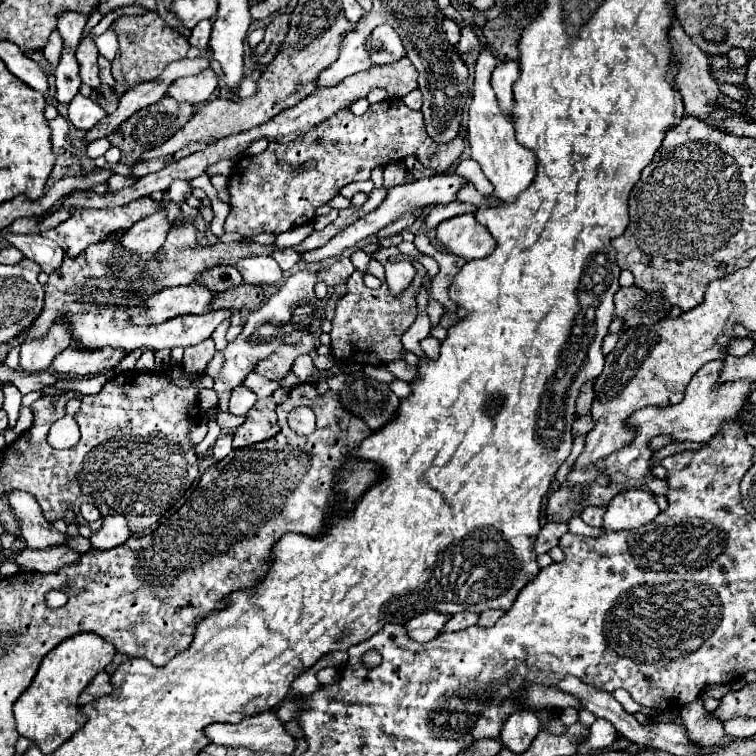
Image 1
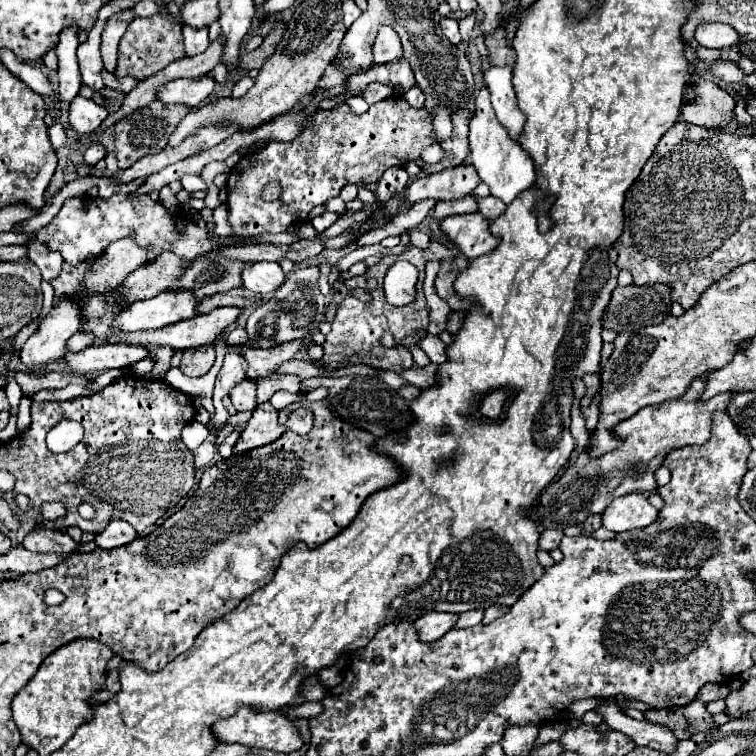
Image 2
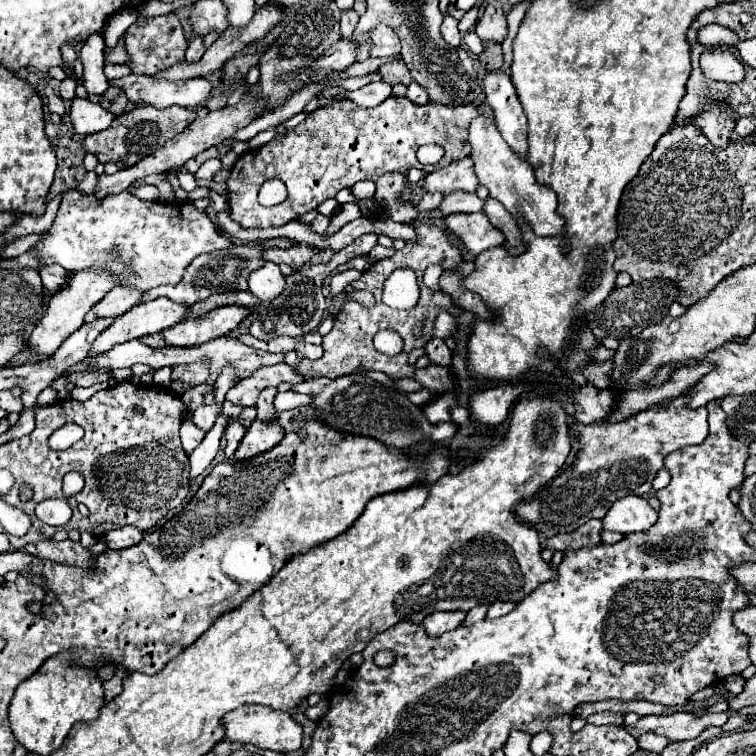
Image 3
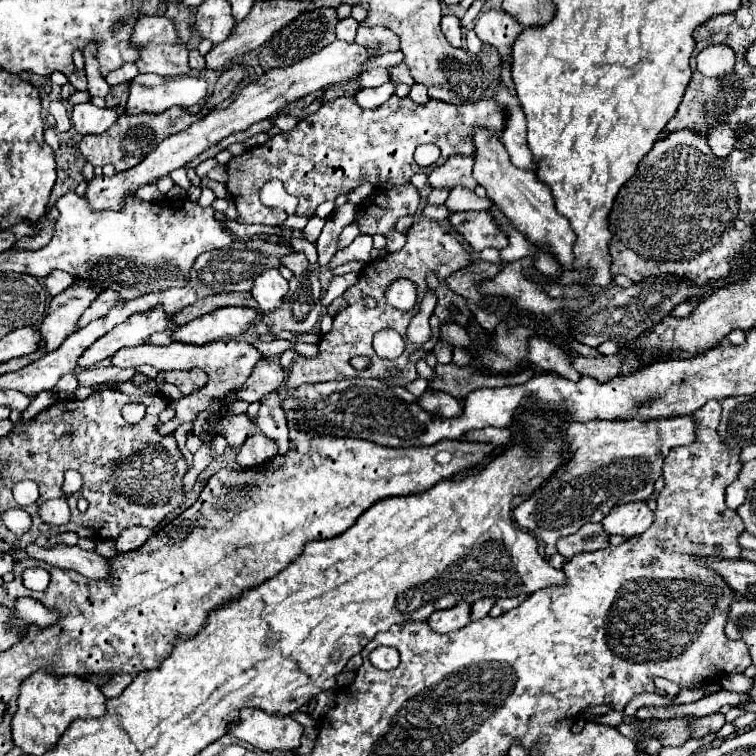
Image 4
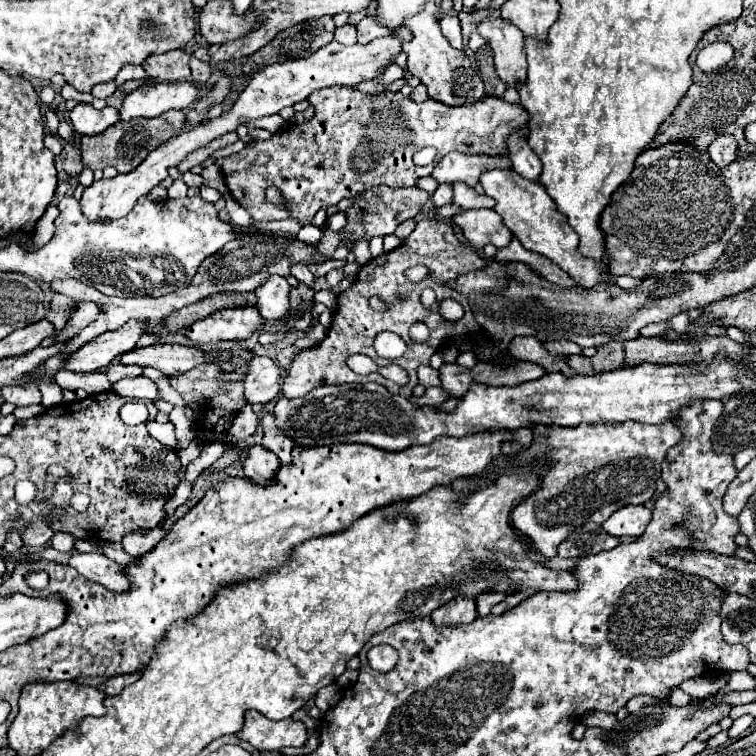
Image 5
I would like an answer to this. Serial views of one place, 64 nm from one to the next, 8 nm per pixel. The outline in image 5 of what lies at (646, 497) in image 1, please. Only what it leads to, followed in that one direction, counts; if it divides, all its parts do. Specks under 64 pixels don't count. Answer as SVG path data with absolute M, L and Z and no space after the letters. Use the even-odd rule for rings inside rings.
M626 506L620 508L620 512L614 512L602 528L610 536L642 536L646 526L652 520L652 512L644 506Z

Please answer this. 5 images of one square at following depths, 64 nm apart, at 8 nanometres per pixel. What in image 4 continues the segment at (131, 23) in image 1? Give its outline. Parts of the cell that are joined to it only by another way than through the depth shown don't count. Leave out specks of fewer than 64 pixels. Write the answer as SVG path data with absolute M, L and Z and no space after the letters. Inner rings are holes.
M142 16L134 26L132 42L140 46L140 60L136 62L140 72L164 78L190 74L188 48L176 44L176 30L168 18Z

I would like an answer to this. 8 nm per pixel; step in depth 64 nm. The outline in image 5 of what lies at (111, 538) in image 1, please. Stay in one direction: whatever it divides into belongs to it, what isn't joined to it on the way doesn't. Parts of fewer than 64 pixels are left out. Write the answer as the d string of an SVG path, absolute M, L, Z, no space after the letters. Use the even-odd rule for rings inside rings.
M158 526L158 528L152 528L152 530L138 530L138 532L130 532L124 536L122 540L122 546L124 550L130 554L130 556L144 556L148 552L152 552L152 548L156 548L156 544L168 534L166 528Z

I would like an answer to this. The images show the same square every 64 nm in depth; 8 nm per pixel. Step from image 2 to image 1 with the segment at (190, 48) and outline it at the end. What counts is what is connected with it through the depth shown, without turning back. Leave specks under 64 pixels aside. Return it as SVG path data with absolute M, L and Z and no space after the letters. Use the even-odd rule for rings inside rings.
M210 20L200 22L196 28L192 28L192 32L188 36L188 44L196 46L196 48L208 48L210 32L212 32L212 22Z

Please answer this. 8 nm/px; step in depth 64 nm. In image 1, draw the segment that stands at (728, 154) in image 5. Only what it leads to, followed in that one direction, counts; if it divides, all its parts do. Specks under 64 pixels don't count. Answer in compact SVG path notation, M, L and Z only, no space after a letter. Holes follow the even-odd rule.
M674 20L674 28L670 30L670 42L672 42L672 52L674 56L680 60L680 68L676 72L676 84L678 84L678 90L682 92L682 98L684 98L684 108L686 108L686 114L688 116L694 116L698 120L706 120L710 118L712 110L718 108L718 98L722 96L718 84L714 82L714 78L710 76L710 70L708 70L708 58L700 52L700 48L686 36L686 32L680 28L680 22Z

